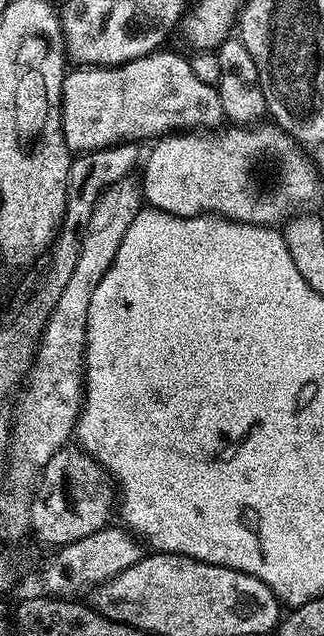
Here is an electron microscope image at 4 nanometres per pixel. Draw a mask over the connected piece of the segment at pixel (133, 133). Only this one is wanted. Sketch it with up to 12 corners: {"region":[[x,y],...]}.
{"region":[[169,48],[73,68],[70,151],[209,132],[216,86]]}

